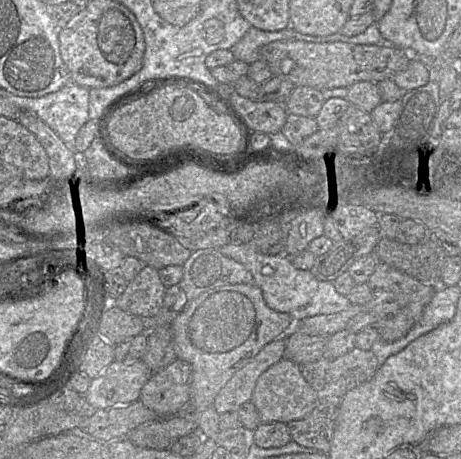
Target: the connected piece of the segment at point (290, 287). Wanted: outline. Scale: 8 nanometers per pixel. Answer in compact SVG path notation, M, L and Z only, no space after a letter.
M250 241L208 249L218 249L223 255L242 264L252 274L253 283L261 289L267 306L277 312L289 314L294 319L294 324L307 317L339 313L352 305L347 296L336 291L333 282L320 281L310 270L295 268L286 257L262 254Z

